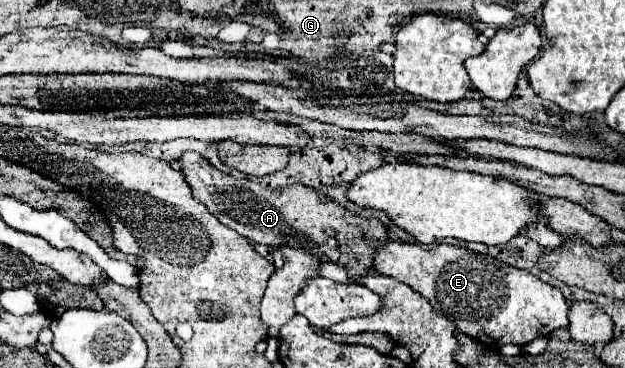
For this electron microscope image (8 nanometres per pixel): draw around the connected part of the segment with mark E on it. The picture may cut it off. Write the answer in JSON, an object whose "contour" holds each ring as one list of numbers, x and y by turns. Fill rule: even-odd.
{"contour":[[387,238,385,242,381,242,381,246,377,246,377,254,373,254,373,270,411,286,415,292,427,298,435,310,445,310,445,316,455,322,455,328,461,334,481,344,487,344,489,348,501,348,503,344,525,346,537,336,549,336,549,332,567,326,569,304,563,298,561,290,555,290,555,286,543,282,539,276,529,274,529,270,517,270,513,266,505,266,495,258,477,254,469,248,437,244,423,250,419,244,397,242,393,238]]}

